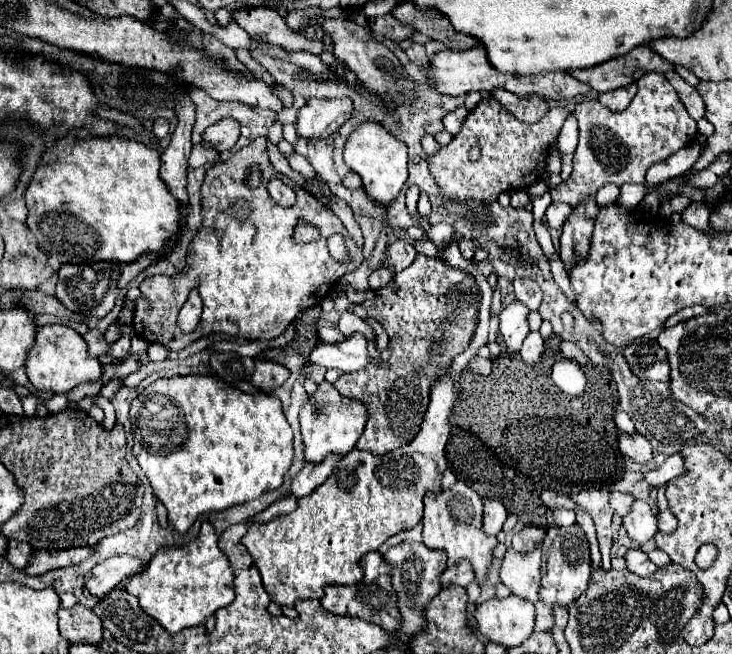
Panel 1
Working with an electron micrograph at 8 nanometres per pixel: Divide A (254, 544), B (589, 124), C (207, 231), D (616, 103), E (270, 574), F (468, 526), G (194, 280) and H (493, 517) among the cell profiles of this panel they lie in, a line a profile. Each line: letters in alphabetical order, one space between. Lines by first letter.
A E
B
C G
D
F
H

